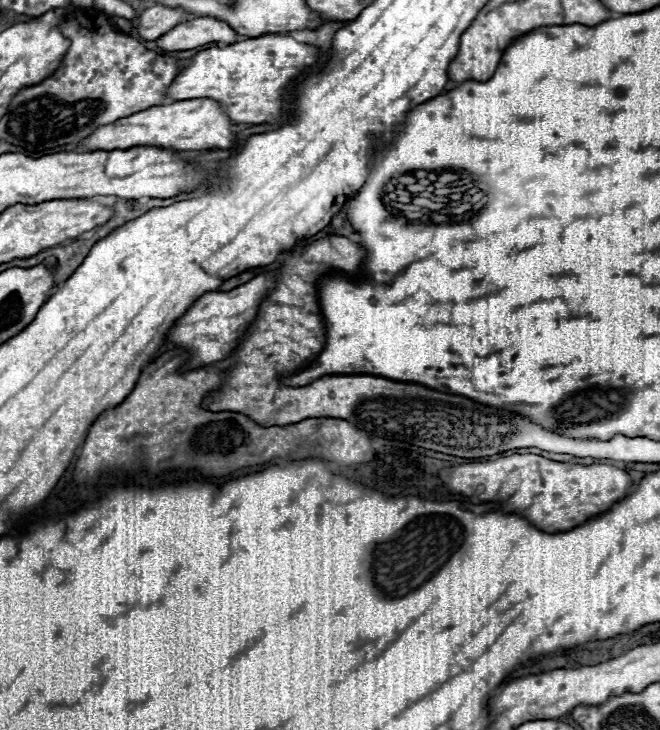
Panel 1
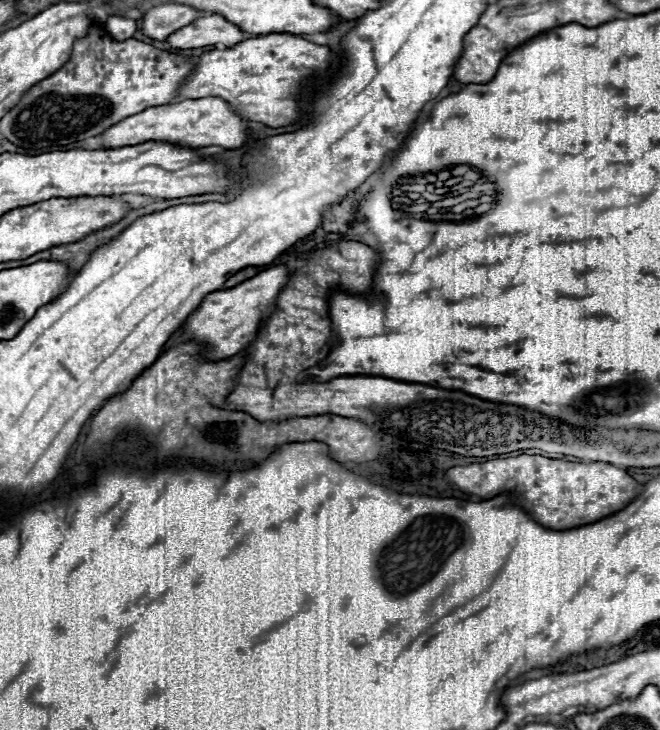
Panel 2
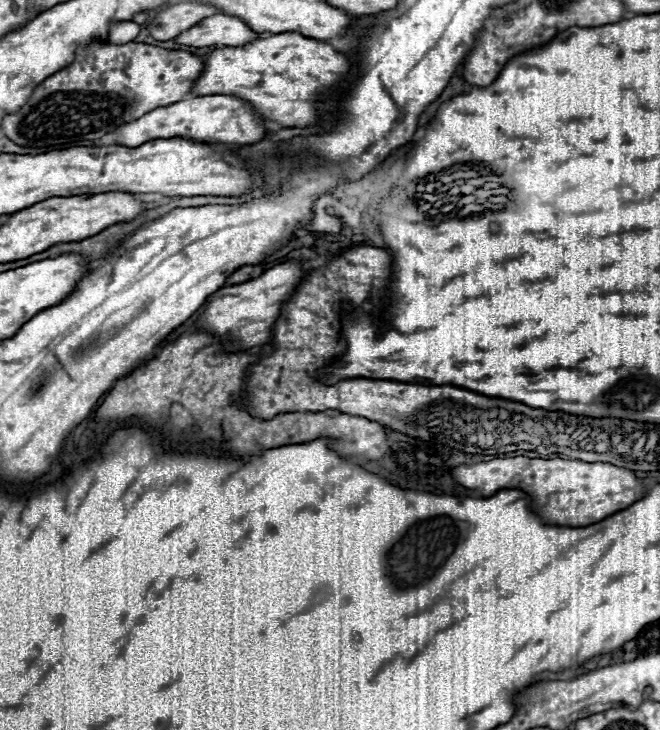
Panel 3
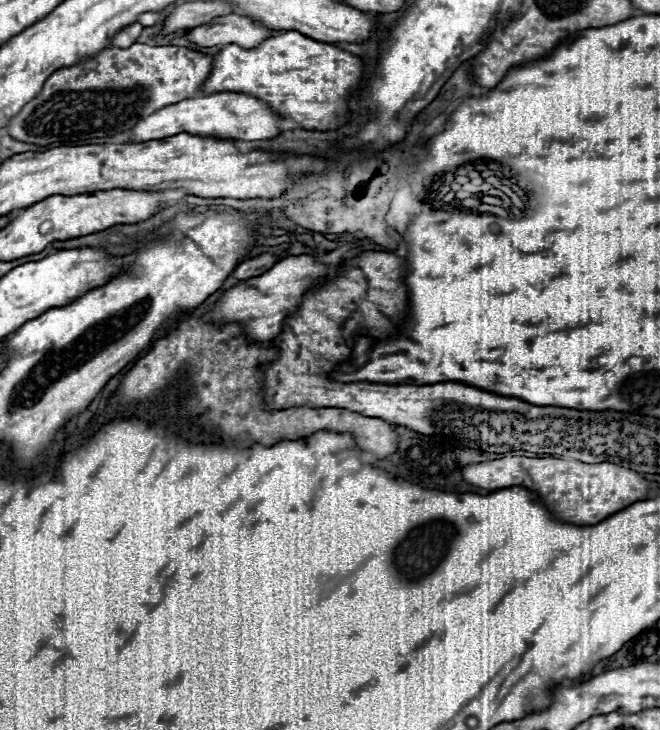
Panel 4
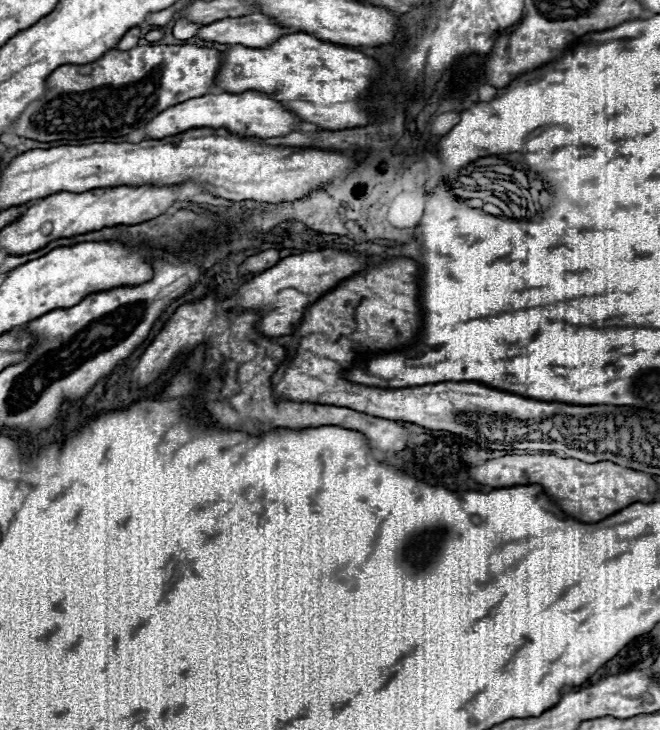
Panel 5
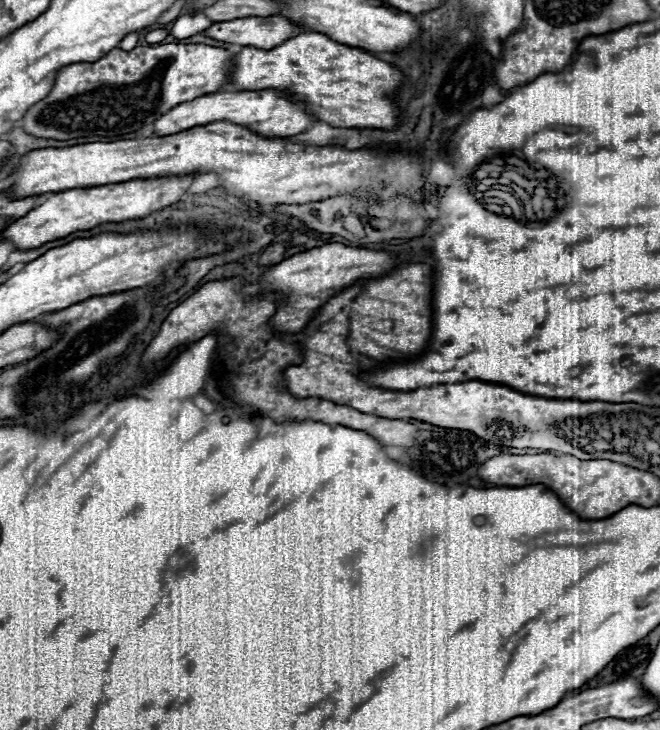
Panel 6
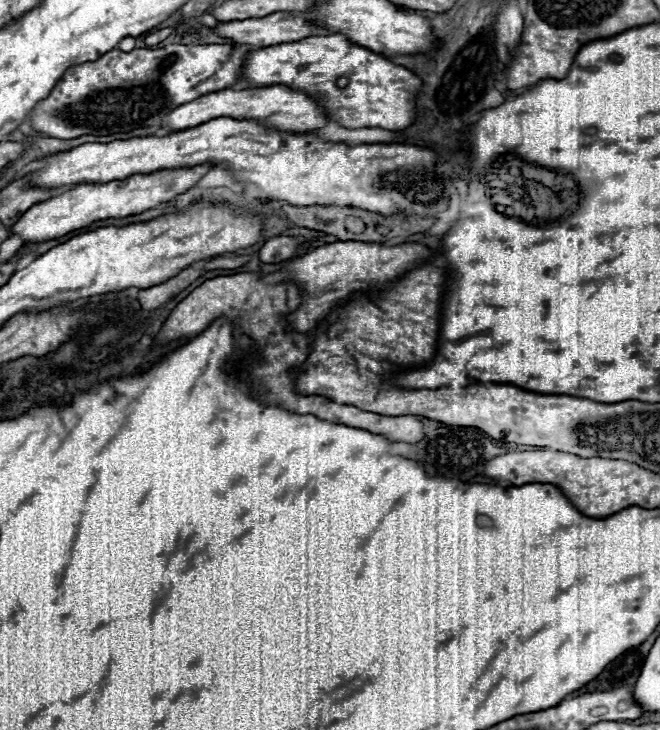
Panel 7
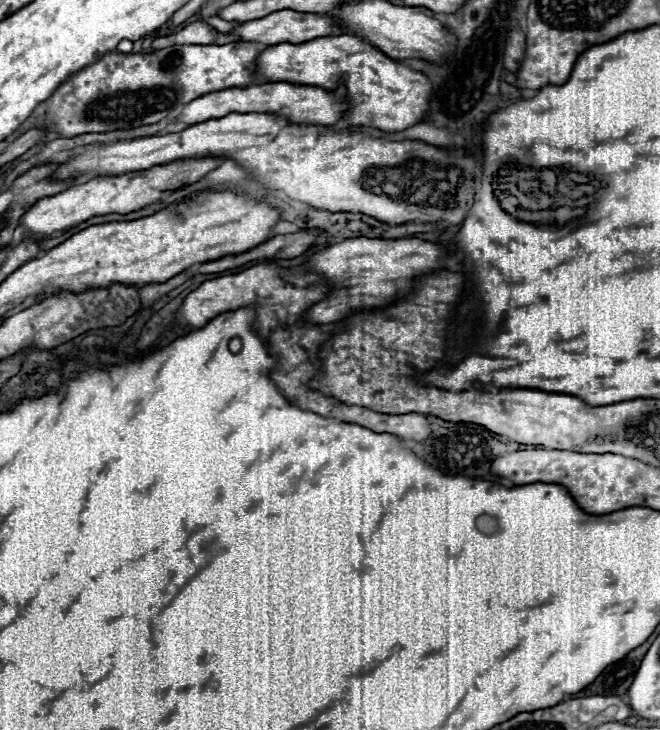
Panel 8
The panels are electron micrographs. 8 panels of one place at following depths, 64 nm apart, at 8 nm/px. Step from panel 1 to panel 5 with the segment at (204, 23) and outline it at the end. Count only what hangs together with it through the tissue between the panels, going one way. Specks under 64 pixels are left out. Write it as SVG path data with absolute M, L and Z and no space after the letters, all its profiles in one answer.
M248 14L236 18L222 18L202 26L196 38L204 42L242 44L246 48L266 48L280 36L288 34L288 28L272 22L264 14Z

